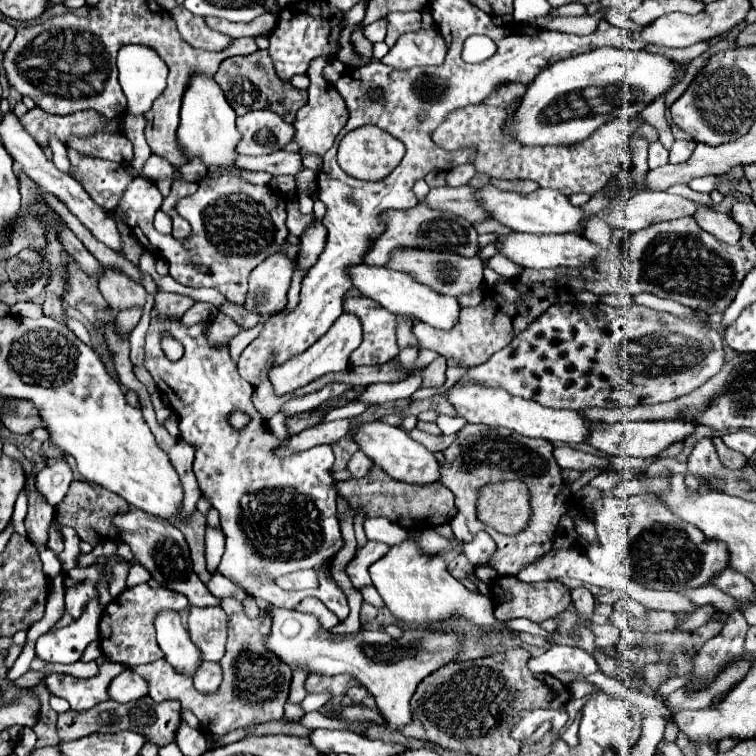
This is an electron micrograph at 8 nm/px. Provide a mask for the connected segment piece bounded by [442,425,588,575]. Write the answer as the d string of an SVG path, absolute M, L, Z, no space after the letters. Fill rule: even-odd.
M466 425L458 433L458 441L452 443L446 451L446 463L442 465L442 485L448 487L456 497L456 509L460 516L455 516L450 522L454 535L462 543L470 543L478 531L488 531L498 545L498 551L492 555L490 565L500 575L518 575L518 571L530 563L540 561L542 557L558 551L558 549L586 549L588 543L576 533L574 535L574 501L570 509L570 499L562 495L564 479L560 473L558 463L552 455L552 443L544 439L530 439L524 435L516 435L514 431L488 427L488 425ZM502 479L520 479L526 483L530 491L532 503L532 519L518 535L500 535L498 531L490 529L486 523L480 523L476 515L476 501L478 489L488 483L496 483Z

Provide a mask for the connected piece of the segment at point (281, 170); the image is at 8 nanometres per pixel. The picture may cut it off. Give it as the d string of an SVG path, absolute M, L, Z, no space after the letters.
M276 151L274 155L264 157L244 157L236 159L236 165L242 169L266 171L270 175L296 175L302 169L302 155L290 151Z

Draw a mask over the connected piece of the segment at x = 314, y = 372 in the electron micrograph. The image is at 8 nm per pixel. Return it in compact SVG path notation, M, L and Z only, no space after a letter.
M342 313L338 317L338 321L326 331L326 335L322 335L312 347L308 347L308 351L304 351L304 355L296 355L296 359L288 359L288 363L282 363L280 367L274 367L270 371L268 379L274 387L274 393L286 395L286 393L292 393L292 391L320 379L326 373L346 371L348 369L348 357L360 343L362 343L362 325L360 325L358 317L350 315L350 313Z

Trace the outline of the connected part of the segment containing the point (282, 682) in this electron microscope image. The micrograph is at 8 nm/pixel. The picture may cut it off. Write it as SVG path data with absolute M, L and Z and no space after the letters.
M222 599L222 609L228 615L228 645L226 655L220 661L224 679L218 691L196 691L192 679L188 679L188 675L178 675L166 659L134 667L134 671L148 681L150 697L156 703L178 699L184 709L190 709L200 719L200 729L208 735L226 735L228 731L242 729L254 723L280 719L284 715L284 705L288 701L288 689L292 681L292 669L284 661L276 659L276 655L272 655L268 647L264 647L264 639L268 639L268 631L272 625L270 619L262 617L250 621L244 615L242 603L236 599Z

